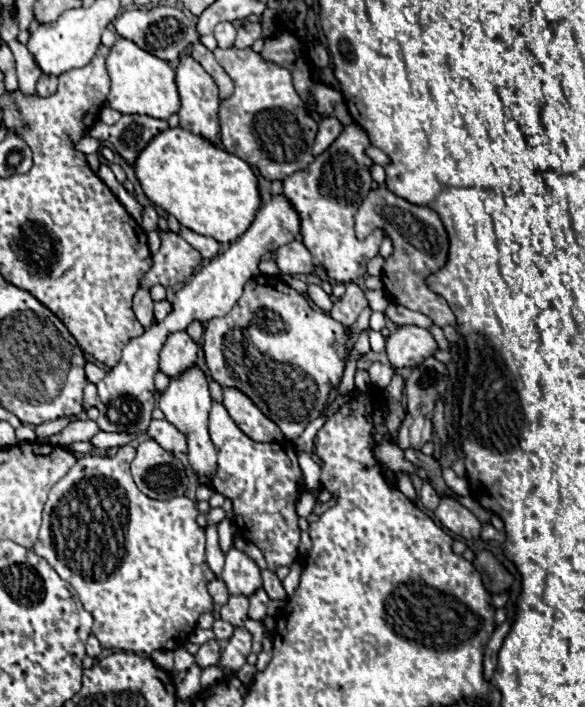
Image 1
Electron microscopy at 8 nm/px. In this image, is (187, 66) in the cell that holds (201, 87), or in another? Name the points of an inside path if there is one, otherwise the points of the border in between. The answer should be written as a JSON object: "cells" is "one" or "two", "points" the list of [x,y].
{"cells":"one","points":[[193,76]]}

